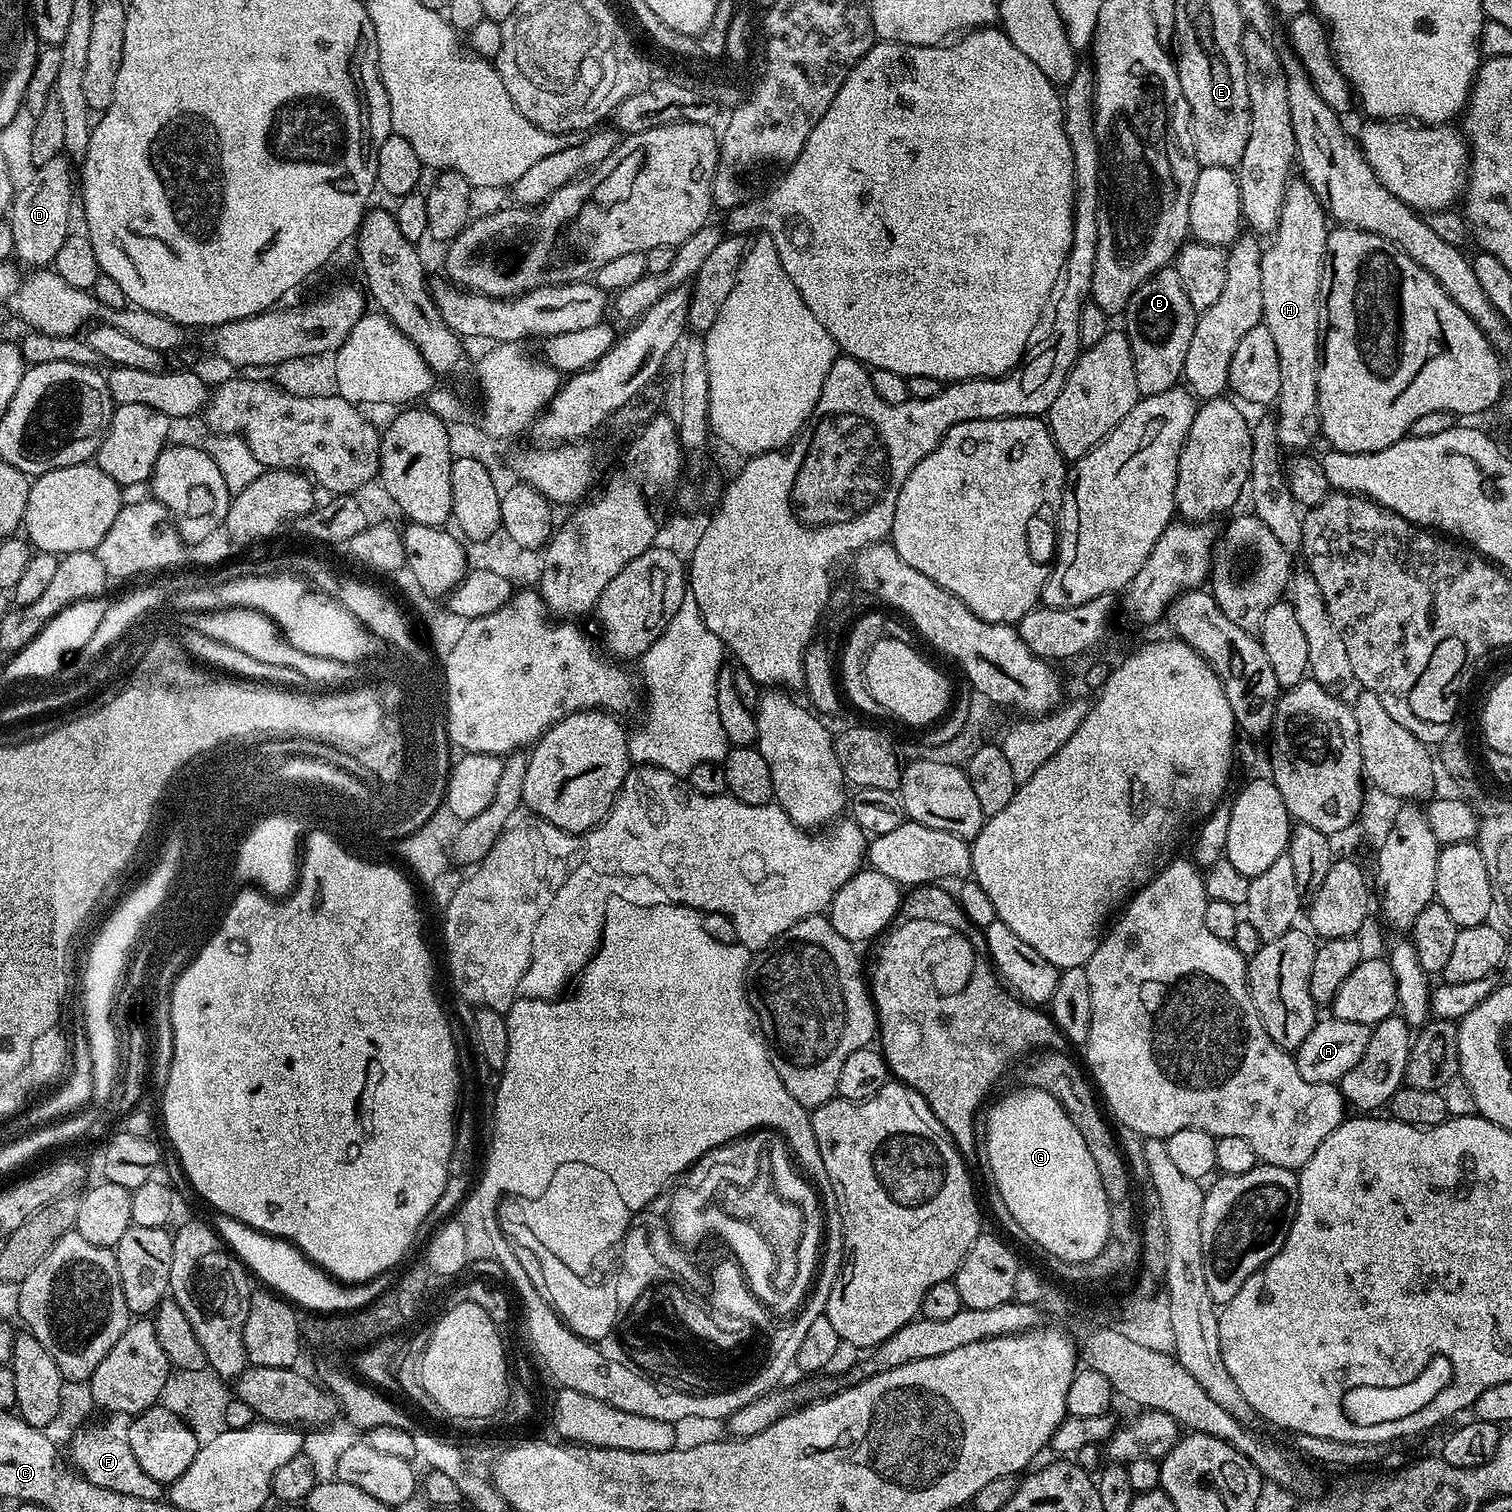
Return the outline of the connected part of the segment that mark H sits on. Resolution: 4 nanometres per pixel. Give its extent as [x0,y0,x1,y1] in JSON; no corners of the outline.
[1261,178,1330,450]

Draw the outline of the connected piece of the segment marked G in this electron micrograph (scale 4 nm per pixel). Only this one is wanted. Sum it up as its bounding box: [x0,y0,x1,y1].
[982,1086,1113,1266]

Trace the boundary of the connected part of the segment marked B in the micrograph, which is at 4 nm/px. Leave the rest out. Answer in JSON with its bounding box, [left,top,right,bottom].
[1122,267,1197,397]

